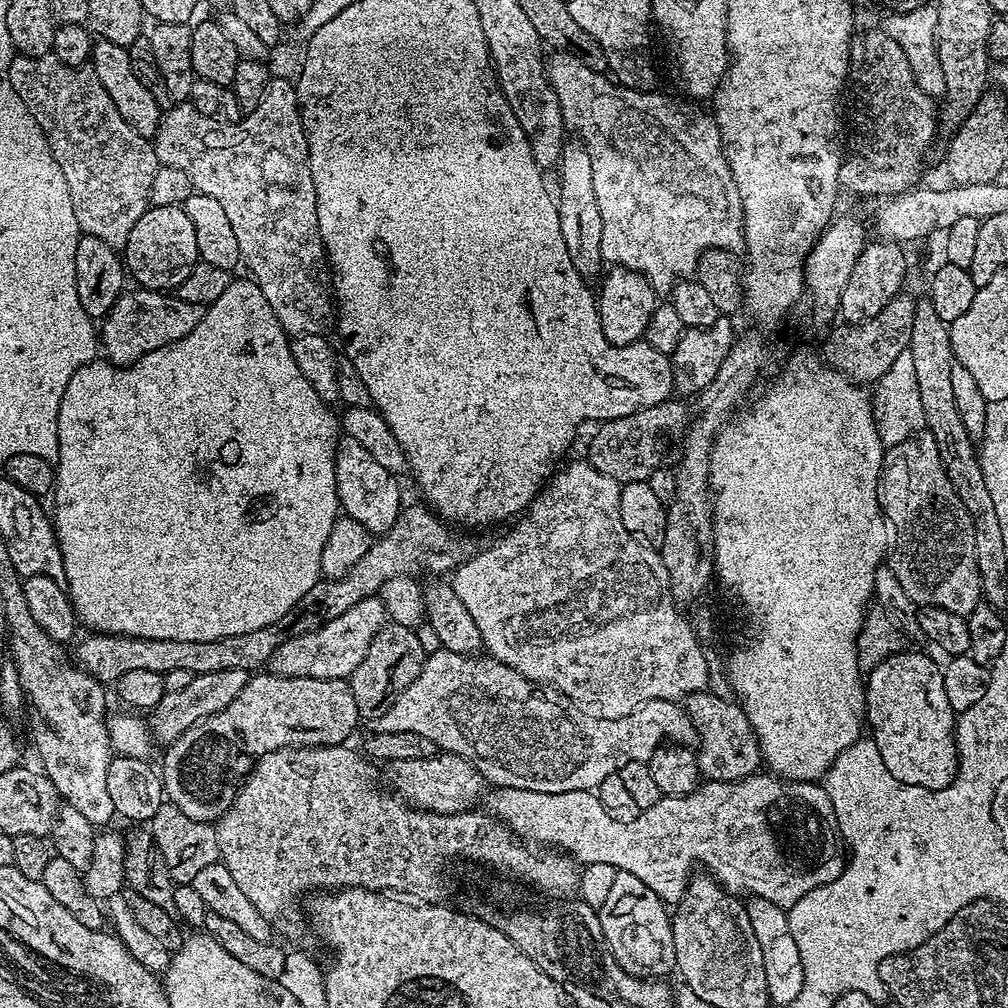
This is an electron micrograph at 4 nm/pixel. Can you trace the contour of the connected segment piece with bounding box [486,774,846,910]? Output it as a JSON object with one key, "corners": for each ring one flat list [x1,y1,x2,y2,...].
{"corners":[[775,774,764,775,747,776,744,780,738,781,708,780,707,782,701,783,699,788,696,788,685,796,661,795,660,800,654,802,654,806,643,809,638,814,638,818,634,818,634,822,618,822,614,818,610,818,610,814,606,814,606,810,602,806,599,795,592,790,587,792,570,790,562,794,542,794,538,790,496,788,493,791,492,801,486,805,486,808,491,815,495,816,513,834,525,842,531,842,533,845,540,844,536,846,543,846,548,850,559,850,561,853,571,856,577,865,580,866,593,864,594,862,606,862,607,864,613,864,619,871,634,874,634,878,642,878,642,882,646,882,646,886,650,886,650,890,654,890,654,894,658,894,658,898,663,900,665,905,675,906,679,903,688,889,689,879,694,872,692,867,696,863,700,863,704,867,701,869,711,873,717,883,727,889,727,891,733,894,740,894,743,888,745,888,748,891,747,895,749,897,757,896,758,898,766,898,766,902,774,902,774,906,787,910,794,906,794,902,798,902,798,898,802,898,802,894,810,894,810,890,814,890,818,886,826,886,830,882,834,882,834,878,838,878,838,874,842,874,846,863,846,845,844,836,841,834,840,827,838,826,838,818,834,814,834,806,830,802,830,798,826,794,823,786,819,783,806,780,785,780]]}

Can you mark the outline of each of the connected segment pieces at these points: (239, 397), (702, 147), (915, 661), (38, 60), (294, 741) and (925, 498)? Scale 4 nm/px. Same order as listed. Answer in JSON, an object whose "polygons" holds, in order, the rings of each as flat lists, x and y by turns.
{"polygons":[[[236,278,236,279,233,279,233,281,232,281,232,284,231,284,231,285,230,285,230,286,226,286,226,291,225,291,225,292,223,292,223,294,222,294,222,295,221,295,221,296,220,296,220,297,218,297,218,299,217,299,217,300,216,300,216,301,214,301,214,302,213,302,213,303,212,303,212,304,209,304,209,305,207,305,207,307,205,307,205,310,204,310,204,317,202,317,202,319,201,319,201,320,200,320,200,321,199,321,199,322,198,322,198,326,194,326,194,330,190,330,190,334,186,334,186,338,178,338,178,342,174,342,174,343,173,343,173,344,171,344,171,345,170,345,170,346,162,346,162,347,161,347,161,348,159,348,159,349,158,349,158,350,154,350,154,351,153,351,153,352,151,352,151,353,150,353,150,354,146,354,146,355,145,355,145,356,143,356,143,358,142,358,142,359,141,359,141,360,135,360,135,361,134,361,134,362,133,362,133,364,126,364,126,365,123,365,123,366,121,366,121,365,118,365,118,364,113,364,113,363,111,363,111,362,109,362,109,361,108,361,108,360,107,360,107,359,104,359,104,358,97,358,97,359,94,359,94,360,92,360,92,361,91,361,91,362,90,362,90,363,88,363,88,364,83,364,83,365,82,365,82,367,80,367,80,368,79,368,79,369,78,369,78,370,77,370,77,371,76,371,76,373,75,373,75,374,74,374,74,378,70,378,70,382,69,382,69,383,68,383,68,384,67,384,67,386,66,386,66,394,62,394,62,406,58,406,58,450,57,450,57,451,56,451,56,452,55,452,55,454,54,454,54,467,55,467,55,470,56,470,56,487,55,487,55,489,54,489,54,501,55,501,55,500,56,500,56,516,55,516,55,512,54,512,54,527,55,527,55,529,56,529,56,541,58,541,58,543,60,543,60,553,61,553,61,554,62,554,62,562,63,562,63,563,64,563,64,579,63,579,63,583,64,583,64,584,65,584,65,585,66,585,66,591,67,591,67,593,68,593,68,595,69,595,69,597,70,597,70,599,71,599,71,604,72,604,72,606,73,606,73,608,75,608,75,613,76,613,76,615,77,615,77,617,78,617,78,620,79,620,79,623,80,623,80,624,81,624,81,625,83,625,83,627,84,627,84,624,85,624,85,626,86,626,86,627,88,627,88,630,91,630,91,631,92,631,92,632,93,632,93,633,96,633,96,634,103,634,103,635,106,635,106,636,133,636,133,637,134,637,134,638,170,638,170,642,214,642,214,641,215,641,215,640,217,640,217,639,218,639,218,638,230,638,230,637,231,637,231,636,233,636,233,635,234,635,234,634,251,634,251,633,252,633,252,631,253,631,253,630,262,630,262,626,270,626,270,625,271,625,271,624,273,624,273,623,274,623,274,622,278,622,278,618,282,618,282,617,283,617,283,616,285,616,285,614,287,614,287,612,289,612,289,610,291,610,291,609,292,609,292,607,294,607,294,606,295,606,295,604,296,604,296,603,297,603,297,602,298,602,298,601,300,601,300,599,301,599,301,598,302,598,302,594,306,594,306,590,310,590,310,586,314,586,314,585,315,585,315,584,316,584,316,583,317,583,317,582,318,582,318,581,319,581,319,580,321,580,321,579,322,579,322,577,321,577,321,574,320,574,320,563,321,563,321,562,322,562,322,546,326,546,326,538,330,538,330,530,334,530,334,522,335,522,335,521,336,521,336,520,337,520,337,518,338,518,338,517,339,517,339,516,340,516,340,515,341,515,341,512,342,512,342,509,341,509,341,506,340,506,340,499,339,499,339,498,338,498,338,494,337,494,337,493,336,493,336,447,338,447,338,446,339,446,339,444,340,444,340,437,341,437,341,435,342,435,342,429,341,429,341,427,340,427,340,421,339,421,339,419,338,419,338,416,337,416,337,413,335,413,335,414,334,414,334,413,332,413,332,411,333,411,333,409,332,409,332,408,331,408,331,407,330,407,330,406,329,406,329,405,328,405,328,404,327,404,327,402,326,402,326,401,324,401,324,400,323,400,323,399,322,399,322,398,318,398,318,390,314,390,314,386,310,386,310,382,306,382,306,377,305,377,305,376,304,376,304,375,303,375,303,374,302,374,302,370,298,370,298,362,297,362,297,361,296,361,296,359,295,359,295,358,294,358,294,354,293,354,293,353,292,353,292,340,291,340,291,339,290,339,290,337,289,337,289,335,288,335,288,333,287,333,287,332,285,332,285,330,284,330,284,327,283,327,283,326,281,326,281,325,280,325,280,323,279,323,279,322,278,322,278,318,277,318,277,317,276,317,276,315,275,315,275,314,274,314,274,310,270,310,270,302,266,302,266,294,262,294,262,290,261,290,261,289,260,289,260,288,259,288,259,287,258,287,258,285,257,285,257,284,256,284,256,281,255,281,255,280,253,280,253,279,251,279,251,278,243,278,243,279,244,279,244,280,240,280,240,278]],[[553,51,547,57,546,67,548,81,554,94,558,96,558,106,562,110,565,125,571,131,572,128,576,131,573,133,584,143,590,154,590,162,594,162,594,195,598,197,598,211,602,213,602,258,605,265,634,270,638,274,642,274,642,278,646,278,646,282,650,282,650,286,657,294,668,294,679,280,687,280,695,273,698,258,702,258,702,254,706,250,711,248,736,250,743,245,744,211,738,194,738,186,734,182,734,174,724,157,724,147,718,126,707,111,704,113,702,109,687,104,687,102,692,103,687,99,684,99,685,101,675,100,672,96,663,96,660,90,625,88,613,82,605,73,590,70,590,66,582,66,582,62,578,62,578,58,565,52]],[[905,650,886,658,866,676,866,724,872,732,870,739,878,746,886,770,894,774,909,789,937,792,954,782,960,768,960,756,956,753,956,717,946,699,946,686,941,665,935,664,920,652]],[[16,54,8,73,10,86,26,102,26,110,46,134,46,142,50,142,50,150,62,174,66,174,81,233,123,250,130,230,150,207,150,186,154,186,154,174,162,166,153,141,138,135,118,114,118,106,110,102,110,94,102,90,102,82,91,67,71,68,53,54]],[[264,674,249,675,242,694,226,710,210,714,167,745,162,767,167,803,198,822,212,824,219,820,234,802,248,773,266,754,279,748,340,746,361,723,348,680,260,675]],[[924,430,900,444,891,445,884,466,886,471,880,481,879,493,885,513,891,514,890,524,894,529,894,543,886,556,894,577,915,605,938,606,967,618,982,600,978,562,974,558,974,522,946,476,934,438]]]}

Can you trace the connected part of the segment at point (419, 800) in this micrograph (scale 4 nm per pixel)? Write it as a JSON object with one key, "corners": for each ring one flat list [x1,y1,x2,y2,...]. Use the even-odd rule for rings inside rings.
{"corners":[[443,750,437,751,435,756,426,758,414,758,410,762,391,762,388,768,387,787,393,793,399,795,400,799,413,808,423,808,428,812,467,812,477,807,476,799,483,794,486,789,486,781,473,764,466,758,456,756,453,752]]}

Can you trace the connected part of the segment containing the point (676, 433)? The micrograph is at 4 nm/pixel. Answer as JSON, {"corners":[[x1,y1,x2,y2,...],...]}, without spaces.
{"corners":[[670,398,658,406,626,414,626,418,603,421,588,444,588,463,602,470,602,474,610,474,610,478,617,480,622,486,647,480,650,474,654,474,654,470,665,467,669,463,668,455,671,452,672,455,679,453,684,443,684,435,690,423,690,408,679,402,684,403]]}

